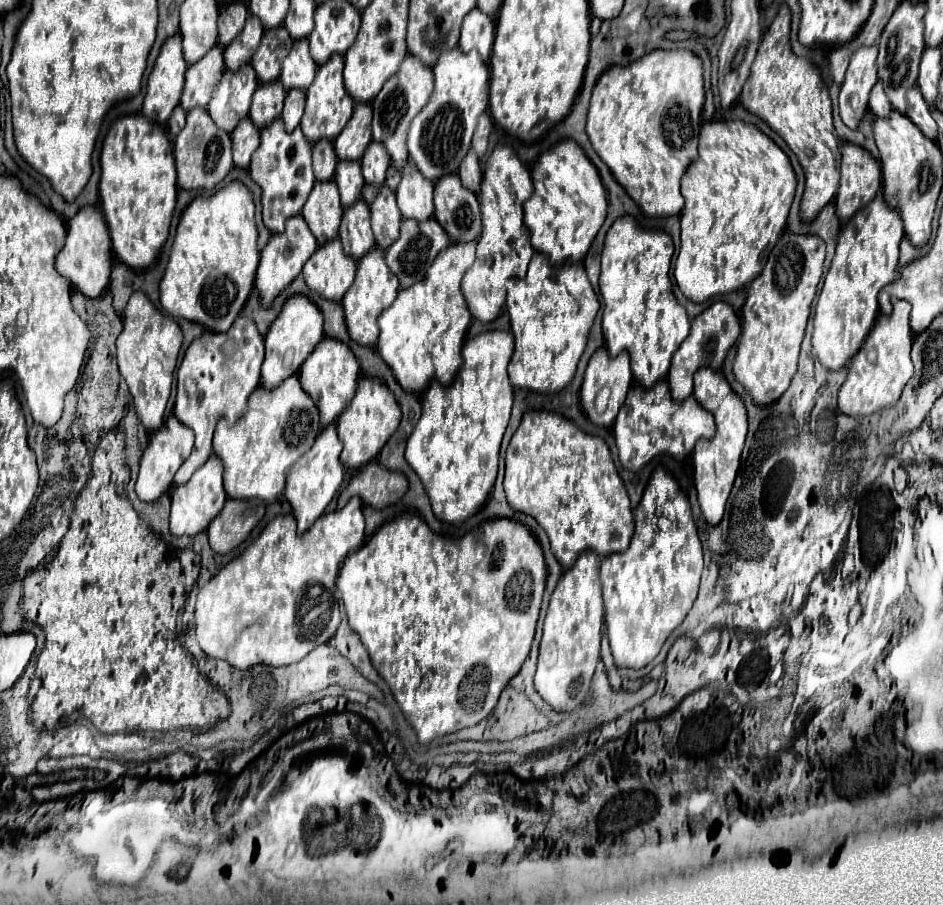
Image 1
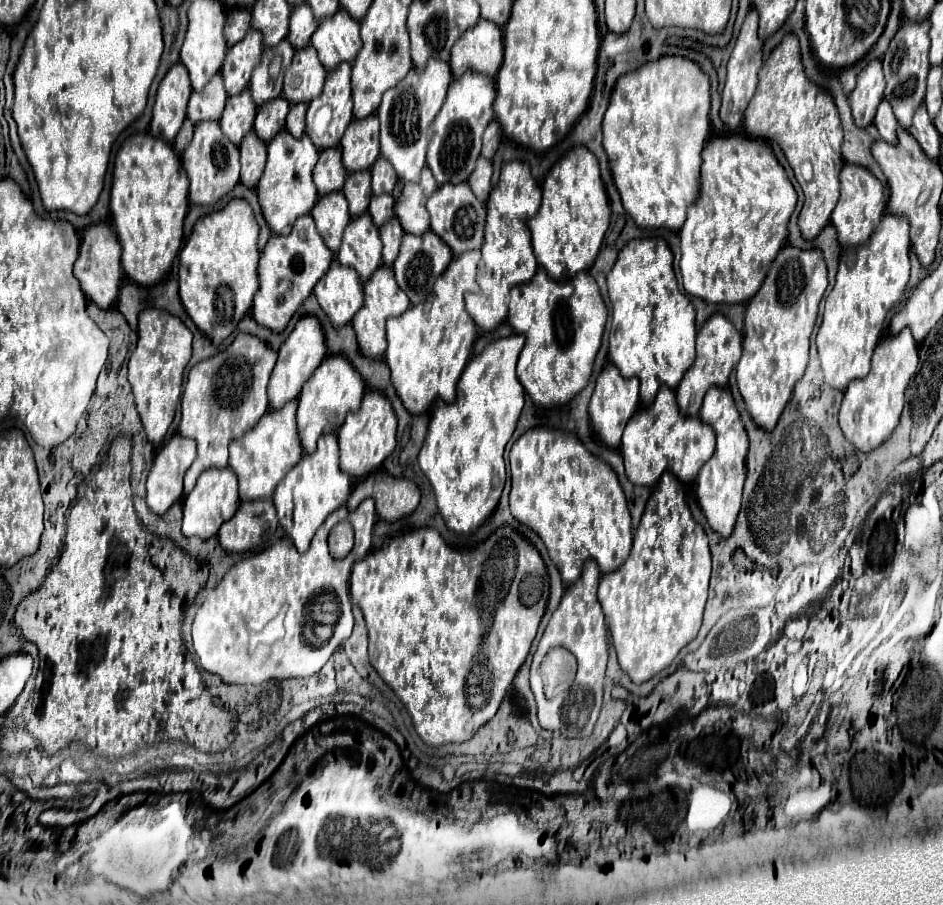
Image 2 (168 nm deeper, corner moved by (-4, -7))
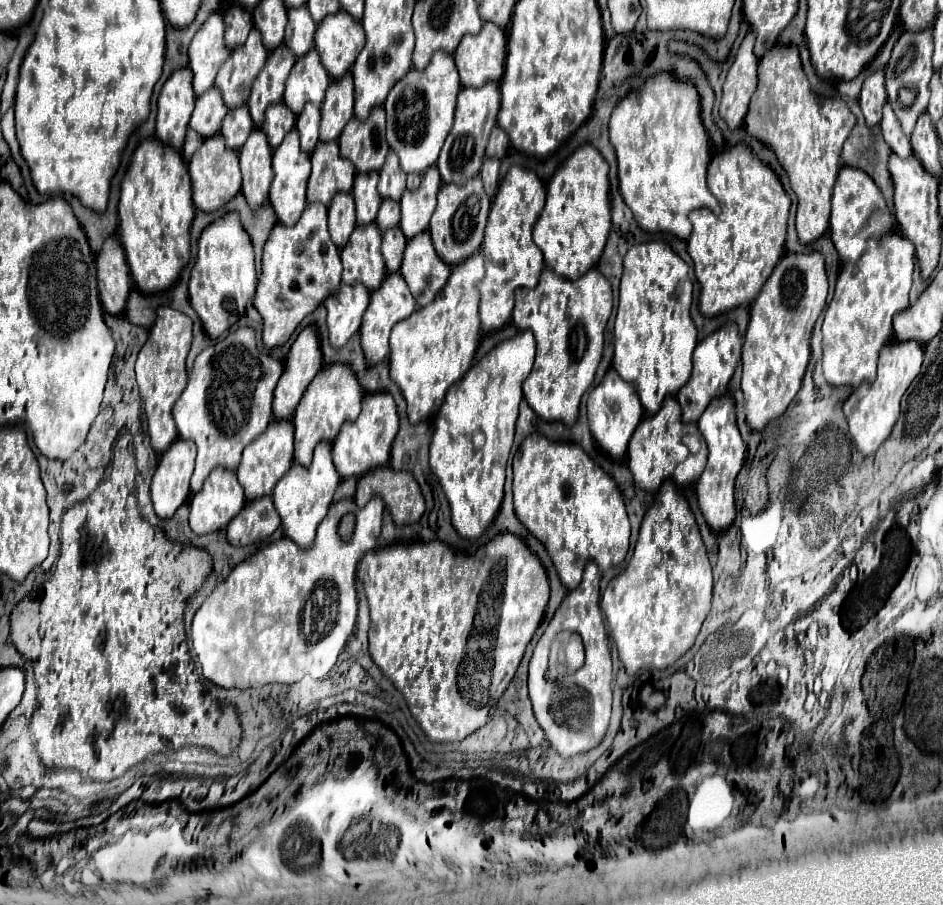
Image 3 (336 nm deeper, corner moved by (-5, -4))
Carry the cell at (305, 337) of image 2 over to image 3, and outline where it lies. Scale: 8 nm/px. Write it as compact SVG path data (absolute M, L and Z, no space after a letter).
M305 326L297 334L285 358L285 368L275 388L275 398L273 398L275 418L293 416L307 384L315 378L315 374L321 368L323 368L323 356L321 356L317 332L313 326Z

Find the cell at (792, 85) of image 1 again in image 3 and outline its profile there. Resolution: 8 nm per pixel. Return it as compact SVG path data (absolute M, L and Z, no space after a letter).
M777 44L759 60L759 88L745 116L745 130L773 148L777 160L789 174L791 186L799 198L797 234L801 244L817 240L829 228L829 208L841 168L841 150L853 126L855 116L843 100L821 98L811 90L795 44Z

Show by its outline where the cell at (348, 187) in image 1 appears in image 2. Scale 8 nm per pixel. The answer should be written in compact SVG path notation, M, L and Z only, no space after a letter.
M356 171L348 173L346 185L344 185L344 195L350 203L350 215L360 217L360 213L368 211L370 199L372 199L372 189L370 189L370 171Z

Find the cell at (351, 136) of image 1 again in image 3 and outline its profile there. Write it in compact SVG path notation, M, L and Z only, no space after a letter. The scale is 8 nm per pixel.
M377 106L371 110L367 120L351 118L339 136L339 148L343 158L351 160L357 172L381 170L389 152L385 140L385 110Z

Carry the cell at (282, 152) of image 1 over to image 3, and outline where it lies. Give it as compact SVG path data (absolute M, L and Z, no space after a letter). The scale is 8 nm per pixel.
M291 130L285 136L285 140L273 150L273 172L275 172L275 178L273 178L271 188L269 188L269 204L273 206L277 220L281 224L293 226L307 206L305 190L307 190L307 180L311 176L311 154L307 154L299 148L297 130Z

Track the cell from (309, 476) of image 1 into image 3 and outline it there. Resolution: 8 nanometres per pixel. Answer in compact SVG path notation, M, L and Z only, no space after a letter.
M321 440L317 444L311 466L305 468L299 462L293 462L291 470L277 482L275 492L273 492L275 508L281 516L281 526L283 526L285 536L289 536L297 546L309 548L315 540L319 522L323 520L323 516L327 514L327 510L333 502L333 496L335 496L339 484L341 484L341 476L333 464L331 442L327 442L327 440Z

